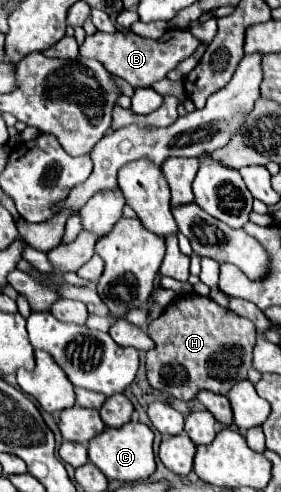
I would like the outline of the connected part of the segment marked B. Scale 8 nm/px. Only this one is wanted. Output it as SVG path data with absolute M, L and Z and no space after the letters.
M178 28L166 30L166 34L158 40L142 38L142 36L132 34L132 32L128 32L128 34L122 34L122 32L114 32L114 34L94 32L92 36L86 36L84 42L80 44L80 56L82 58L96 58L106 68L110 68L110 72L114 76L124 78L134 88L144 88L144 86L150 86L152 82L158 82L158 80L166 78L166 74L172 68L176 68L178 62L182 62L184 58L194 54L198 44L200 42L192 32L178 30Z

